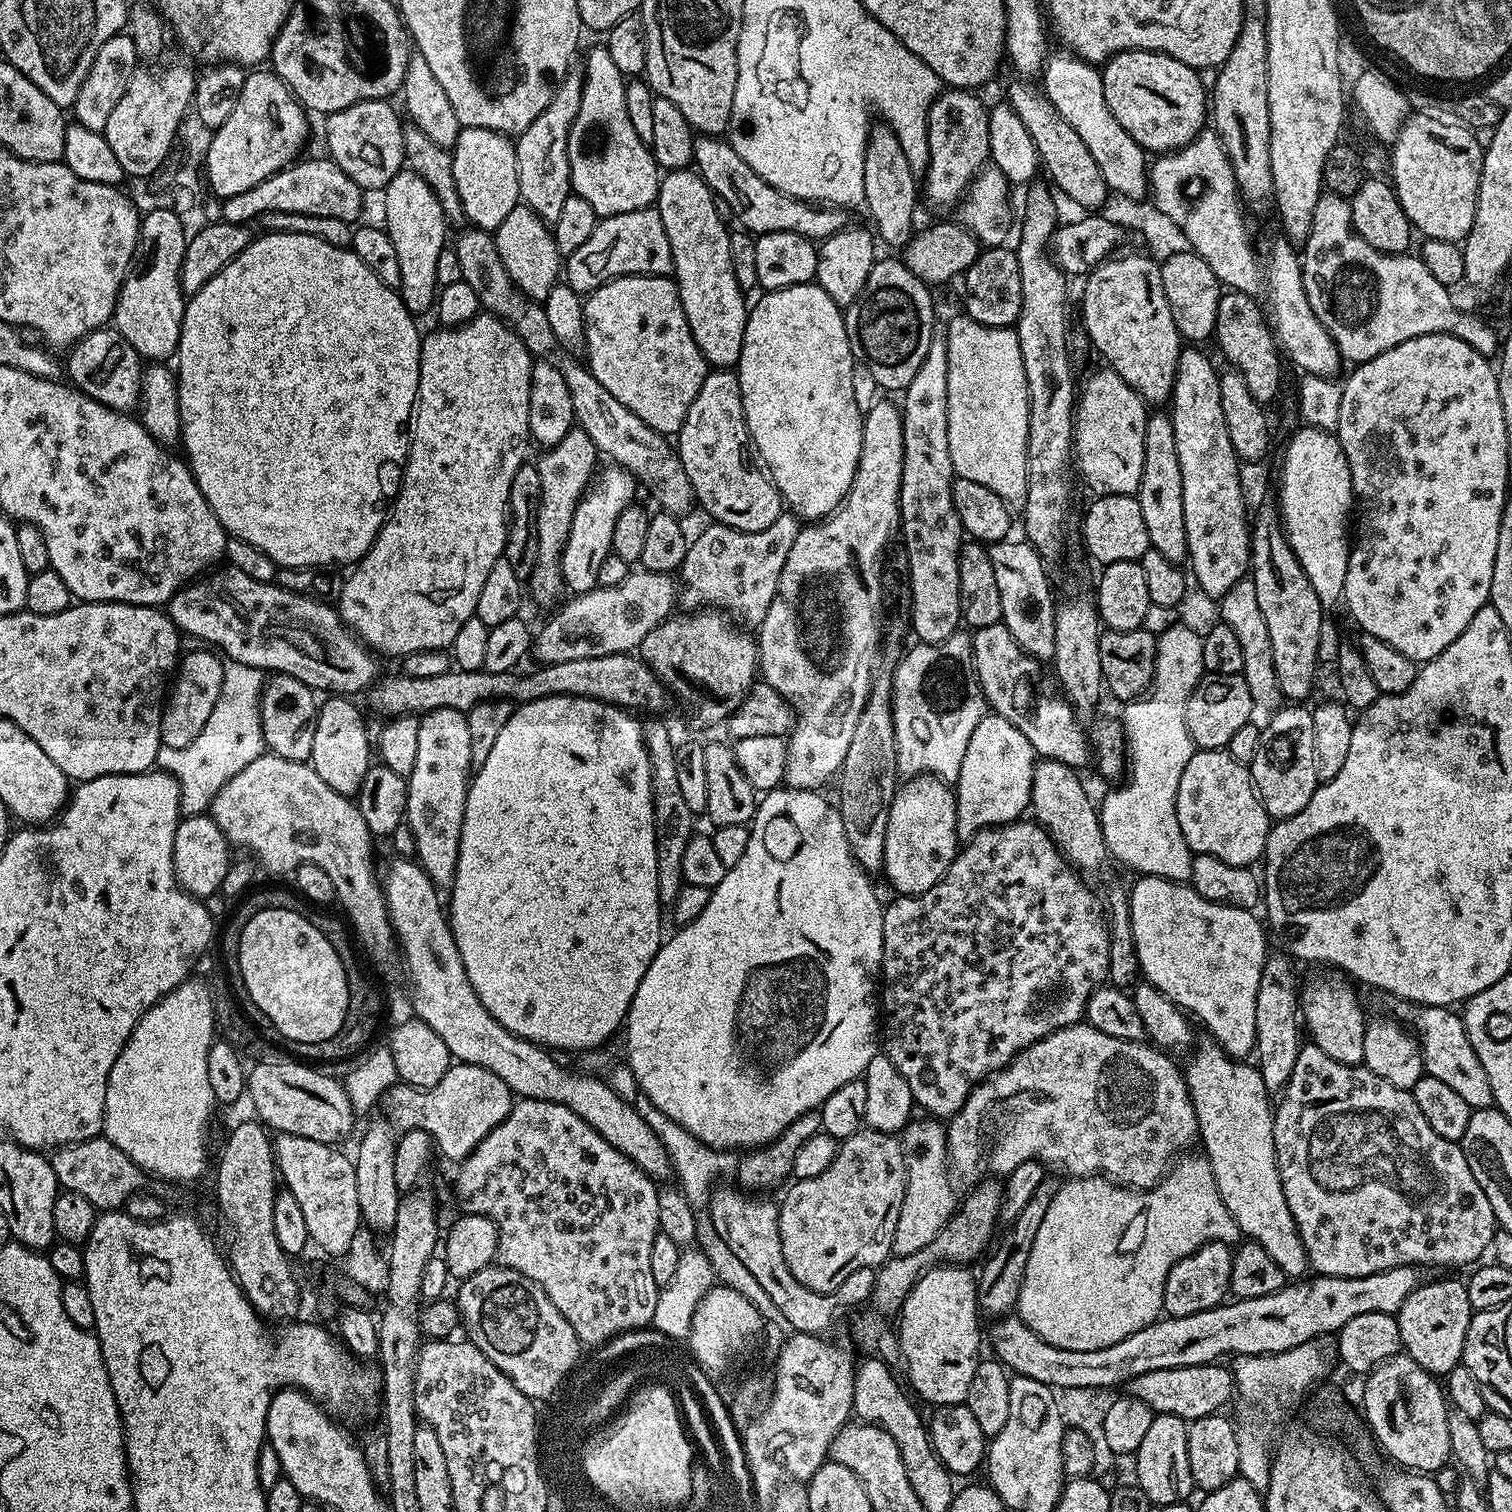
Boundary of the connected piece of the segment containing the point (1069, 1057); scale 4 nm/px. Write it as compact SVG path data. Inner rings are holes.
M1087 1022L1071 1024L1038 1042L1034 1042L1028 1048L1023 1048L1008 1065L999 1072L993 1072L987 1080L981 1080L966 1098L966 1102L956 1115L947 1121L948 1134L948 1162L953 1173L956 1172L968 1183L975 1185L985 1174L991 1174L996 1178L1007 1177L1010 1172L1027 1159L1039 1160L1049 1169L1057 1168L1068 1178L1077 1176L1103 1176L1113 1184L1122 1184L1126 1188L1154 1188L1164 1177L1177 1154L1183 1153L1184 1148L1191 1140L1198 1136L1196 1115L1192 1099L1188 1093L1188 1087L1184 1081L1184 1073L1171 1060L1167 1051L1161 1050L1151 1043L1138 1040L1123 1040L1122 1038L1110 1038L1110 1034L1102 1034L1097 1028L1093 1028Z

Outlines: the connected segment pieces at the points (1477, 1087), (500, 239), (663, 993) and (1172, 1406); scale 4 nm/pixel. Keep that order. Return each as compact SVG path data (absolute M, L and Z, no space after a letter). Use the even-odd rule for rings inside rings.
M1424 1006L1417 1012L1420 1013L1413 1018L1411 1027L1420 1042L1425 1073L1446 1082L1446 1086L1451 1086L1457 1094L1462 1094L1462 1098L1466 1098L1466 1102L1473 1110L1493 1107L1490 1078L1486 1078L1482 1062L1478 1062L1478 1054L1474 1054L1474 1046L1470 1046L1463 1015L1451 1007Z
M517 206L502 218L502 222L494 229L498 254L506 274L516 283L524 295L534 301L543 302L550 294L550 290L558 282L562 272L562 257L556 248L549 225L539 216L535 216L530 208Z
M787 786L773 788L771 792L763 793L762 799L757 803L756 814L752 817L752 823L748 829L750 842L746 842L746 850L742 854L742 859L733 868L727 869L722 882L718 882L718 886L711 889L710 902L706 902L706 910L702 910L702 914L698 914L698 918L694 918L694 922L677 927L675 929L677 932L669 940L667 937L661 943L658 954L654 954L654 962L650 962L650 970L646 970L642 982L638 982L638 990L630 1002L628 1019L622 1037L624 1036L625 1042L628 1043L626 1063L633 1071L639 1091L647 1096L653 1106L657 1107L662 1114L666 1114L667 1118L672 1119L678 1126L684 1127L694 1138L700 1139L710 1148L721 1150L759 1150L763 1148L765 1144L770 1143L774 1138L778 1138L778 1134L782 1134L782 1130L786 1130L786 1126L790 1126L790 1122L794 1122L794 1118L802 1118L802 1114L817 1111L820 1105L826 1102L826 1098L830 1098L830 1094L834 1094L834 1090L838 1090L838 1086L846 1086L846 1082L861 1079L872 1059L878 1054L878 977L881 975L884 963L882 942L884 941L885 905L880 904L875 890L872 889L871 882L868 881L871 880L869 873L865 872L864 867L856 861L850 850L850 842L846 842L846 830L842 826L839 807L833 801L831 804L826 797L820 795L824 794L807 788L789 788Z
M1223 1363L1178 1366L1170 1370L1150 1370L1150 1374L1138 1374L1126 1386L1127 1395L1146 1402L1154 1414L1177 1416L1191 1422L1203 1416L1215 1416L1234 1400L1234 1381L1231 1367Z

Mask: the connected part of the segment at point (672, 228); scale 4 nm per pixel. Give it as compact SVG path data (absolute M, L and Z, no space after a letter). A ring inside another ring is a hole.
M680 168L677 172L663 173L654 207L662 218L662 226L666 226L666 238L670 238L676 289L680 295L682 310L686 314L686 322L690 326L690 334L694 334L698 350L713 369L735 369L740 363L750 308L747 303L744 305L745 293L740 291L738 278L734 278L734 266L730 262L730 228L729 225L724 225L724 220L720 217L718 201L699 172Z

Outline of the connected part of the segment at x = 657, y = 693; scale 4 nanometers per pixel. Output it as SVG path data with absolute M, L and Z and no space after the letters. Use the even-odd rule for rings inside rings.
M619 652L609 656L598 658L574 658L570 662L554 662L537 667L537 672L529 676L519 676L519 671L513 670L494 674L493 672L461 672L450 670L446 674L437 674L435 678L410 678L403 674L377 679L370 688L372 704L381 712L381 717L407 716L409 714L423 714L432 712L436 708L453 708L462 713L468 713L470 709L486 700L507 700L512 702L527 702L529 700L541 700L547 696L581 696L587 700L601 700L604 704L615 704L616 707L625 710L637 710L648 712L644 714L664 714L668 708L670 693L668 688L654 674L651 667L640 659L639 655Z

